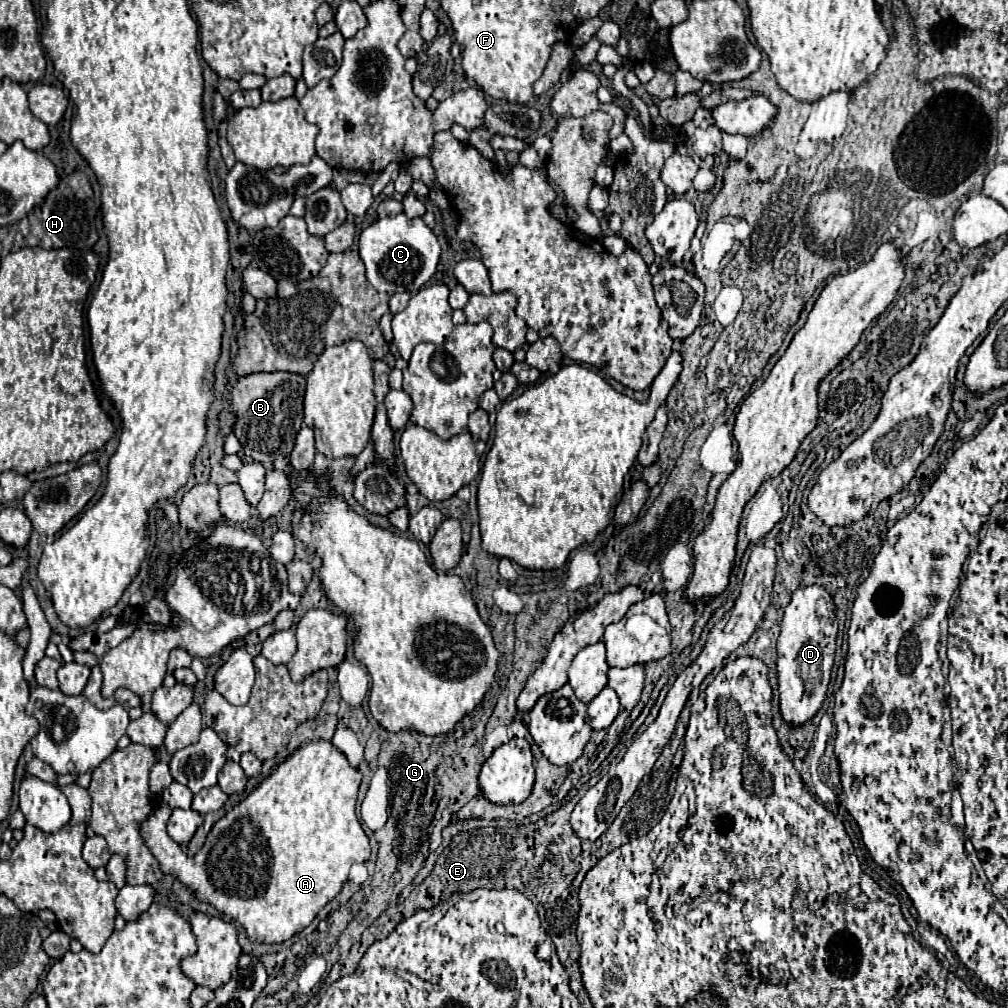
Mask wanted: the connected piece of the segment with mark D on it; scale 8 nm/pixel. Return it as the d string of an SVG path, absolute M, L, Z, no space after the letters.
M805 586L795 590L789 606L785 608L777 638L779 710L783 720L793 728L809 722L825 700L835 654L835 638L835 604L829 592L821 586Z

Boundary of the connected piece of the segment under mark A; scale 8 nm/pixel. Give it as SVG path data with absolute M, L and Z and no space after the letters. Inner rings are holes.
M317 740L299 748L293 758L287 758L277 766L275 774L263 780L243 802L219 818L195 856L185 860L179 844L167 836L165 824L171 816L171 808L163 802L159 802L153 814L143 822L143 838L153 856L161 862L165 874L177 876L197 900L211 904L221 914L241 924L251 942L281 944L307 928L317 912L339 894L349 878L353 862L369 860L369 838L355 814L359 784L361 774L357 768L349 766L345 754L341 754L331 742Z

